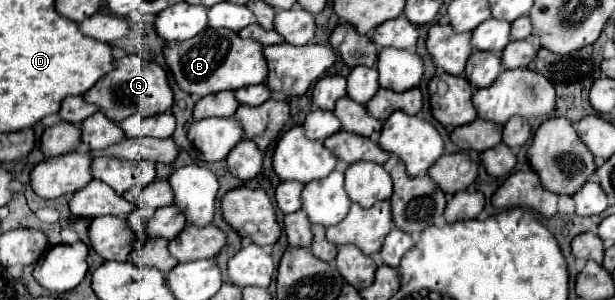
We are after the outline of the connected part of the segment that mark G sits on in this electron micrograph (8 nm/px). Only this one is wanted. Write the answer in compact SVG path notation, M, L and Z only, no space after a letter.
M127 54L115 60L115 68L107 72L91 90L87 90L83 94L83 100L99 106L99 110L103 110L109 120L119 124L133 112L139 112L141 116L155 116L167 112L173 104L173 92L169 88L167 74L159 64L145 62L137 54Z

